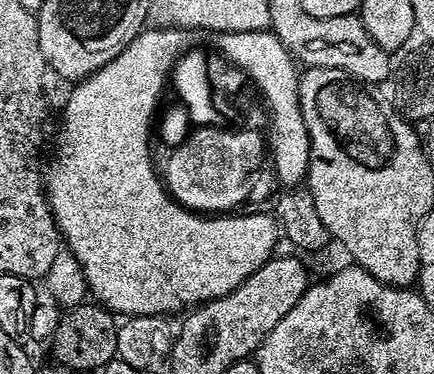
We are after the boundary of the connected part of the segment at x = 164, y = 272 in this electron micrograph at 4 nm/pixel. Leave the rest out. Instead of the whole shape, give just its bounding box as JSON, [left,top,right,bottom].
[46,28,278,316]

